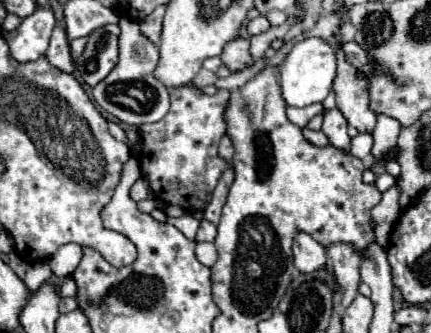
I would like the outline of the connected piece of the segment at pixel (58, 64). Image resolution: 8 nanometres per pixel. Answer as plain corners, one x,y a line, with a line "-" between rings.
56,25
56,29
52,31
50,37
50,45
46,51
46,59
60,71
74,75
74,65
72,65
72,55
68,49
68,37
64,33
64,29
60,25

